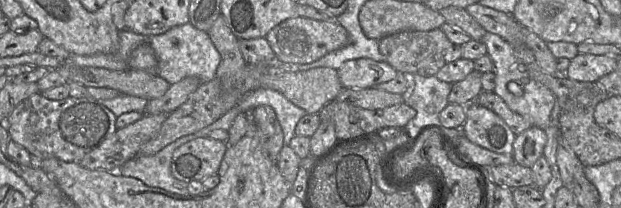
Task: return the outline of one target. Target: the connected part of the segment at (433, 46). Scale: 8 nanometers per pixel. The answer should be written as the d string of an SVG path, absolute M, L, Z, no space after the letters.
M441 28L430 31L403 31L379 41L379 51L399 73L436 76L445 65L462 57L462 46L451 42Z

